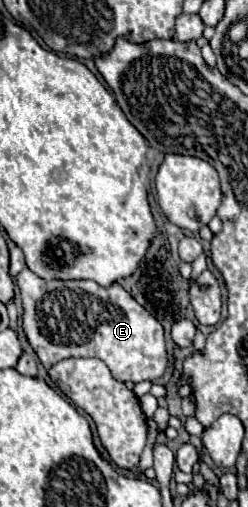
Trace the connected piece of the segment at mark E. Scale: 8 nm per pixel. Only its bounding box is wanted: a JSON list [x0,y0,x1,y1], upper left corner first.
[16,269,168,383]

